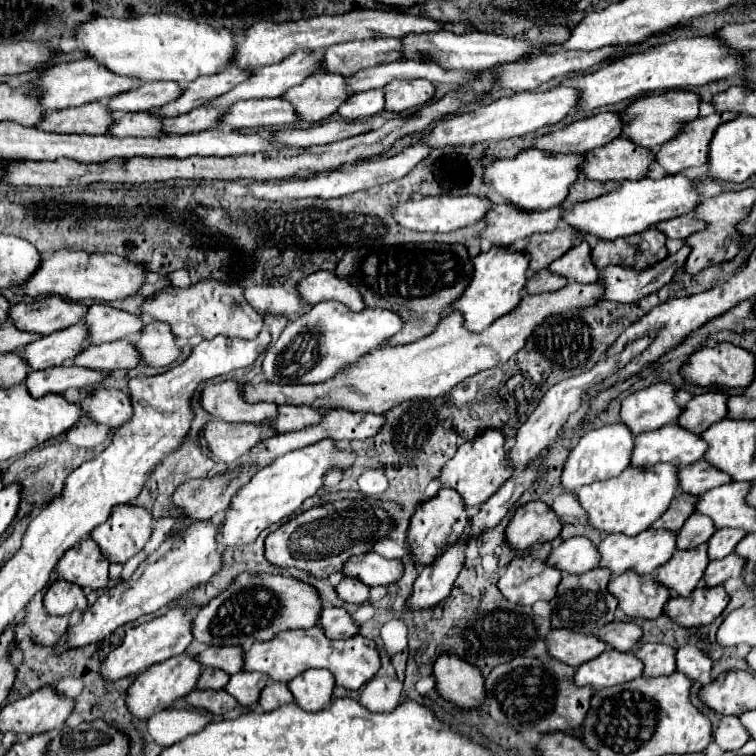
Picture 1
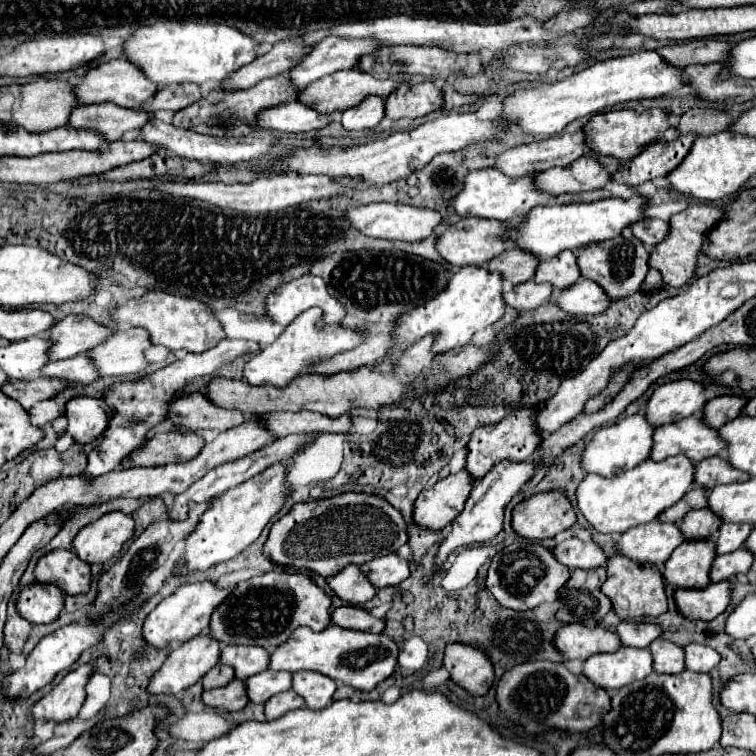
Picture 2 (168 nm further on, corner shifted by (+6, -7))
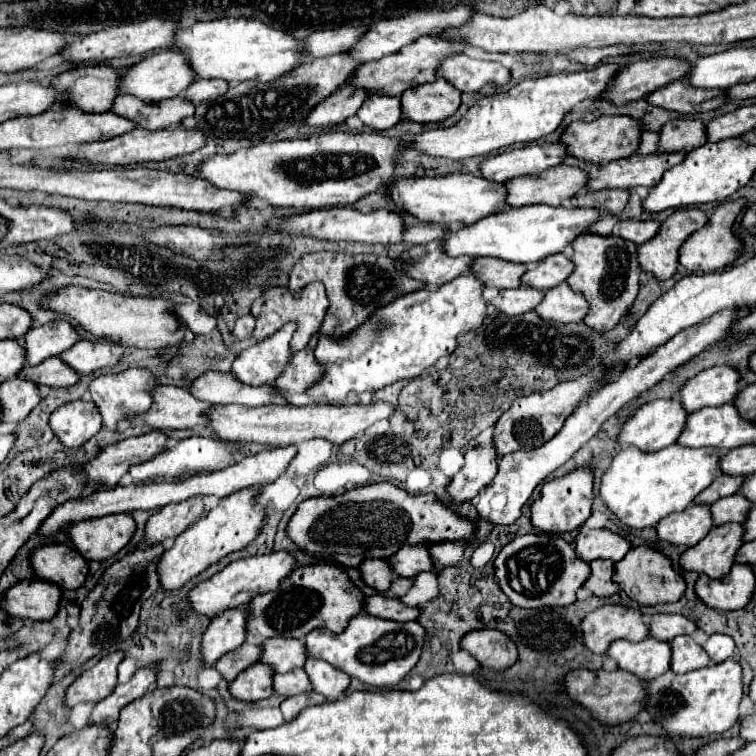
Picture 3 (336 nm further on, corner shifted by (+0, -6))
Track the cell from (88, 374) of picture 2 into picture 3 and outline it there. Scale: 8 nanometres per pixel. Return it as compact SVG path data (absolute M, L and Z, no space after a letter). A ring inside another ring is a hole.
M46 358L38 366L26 364L24 370L20 370L18 378L44 384L44 386L52 386L52 388L66 388L78 382L78 374L70 366L64 366L60 358Z

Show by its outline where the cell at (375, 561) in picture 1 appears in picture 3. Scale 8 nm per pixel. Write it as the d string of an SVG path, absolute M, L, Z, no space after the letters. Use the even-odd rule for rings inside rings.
M408 544L400 552L396 552L390 558L390 562L396 574L404 578L414 578L420 572L434 568L434 562L426 544Z

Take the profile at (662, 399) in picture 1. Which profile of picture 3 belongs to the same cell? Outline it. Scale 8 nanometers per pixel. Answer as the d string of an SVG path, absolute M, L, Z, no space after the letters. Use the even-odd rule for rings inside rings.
M712 366L690 378L682 390L680 398L688 412L696 412L704 406L720 406L736 400L740 374L732 366Z

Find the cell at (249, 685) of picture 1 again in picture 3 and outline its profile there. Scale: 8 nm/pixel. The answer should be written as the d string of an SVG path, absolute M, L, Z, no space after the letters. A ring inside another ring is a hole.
M296 668L288 674L276 674L274 676L274 690L282 696L296 696L304 692L312 692L312 682L304 668Z

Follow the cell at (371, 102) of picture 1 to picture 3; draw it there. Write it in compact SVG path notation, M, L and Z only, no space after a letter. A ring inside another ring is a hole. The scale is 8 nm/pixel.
M374 94L374 96L366 98L362 108L358 110L358 116L372 130L388 130L388 128L396 126L402 118L400 98L386 96L386 94Z

